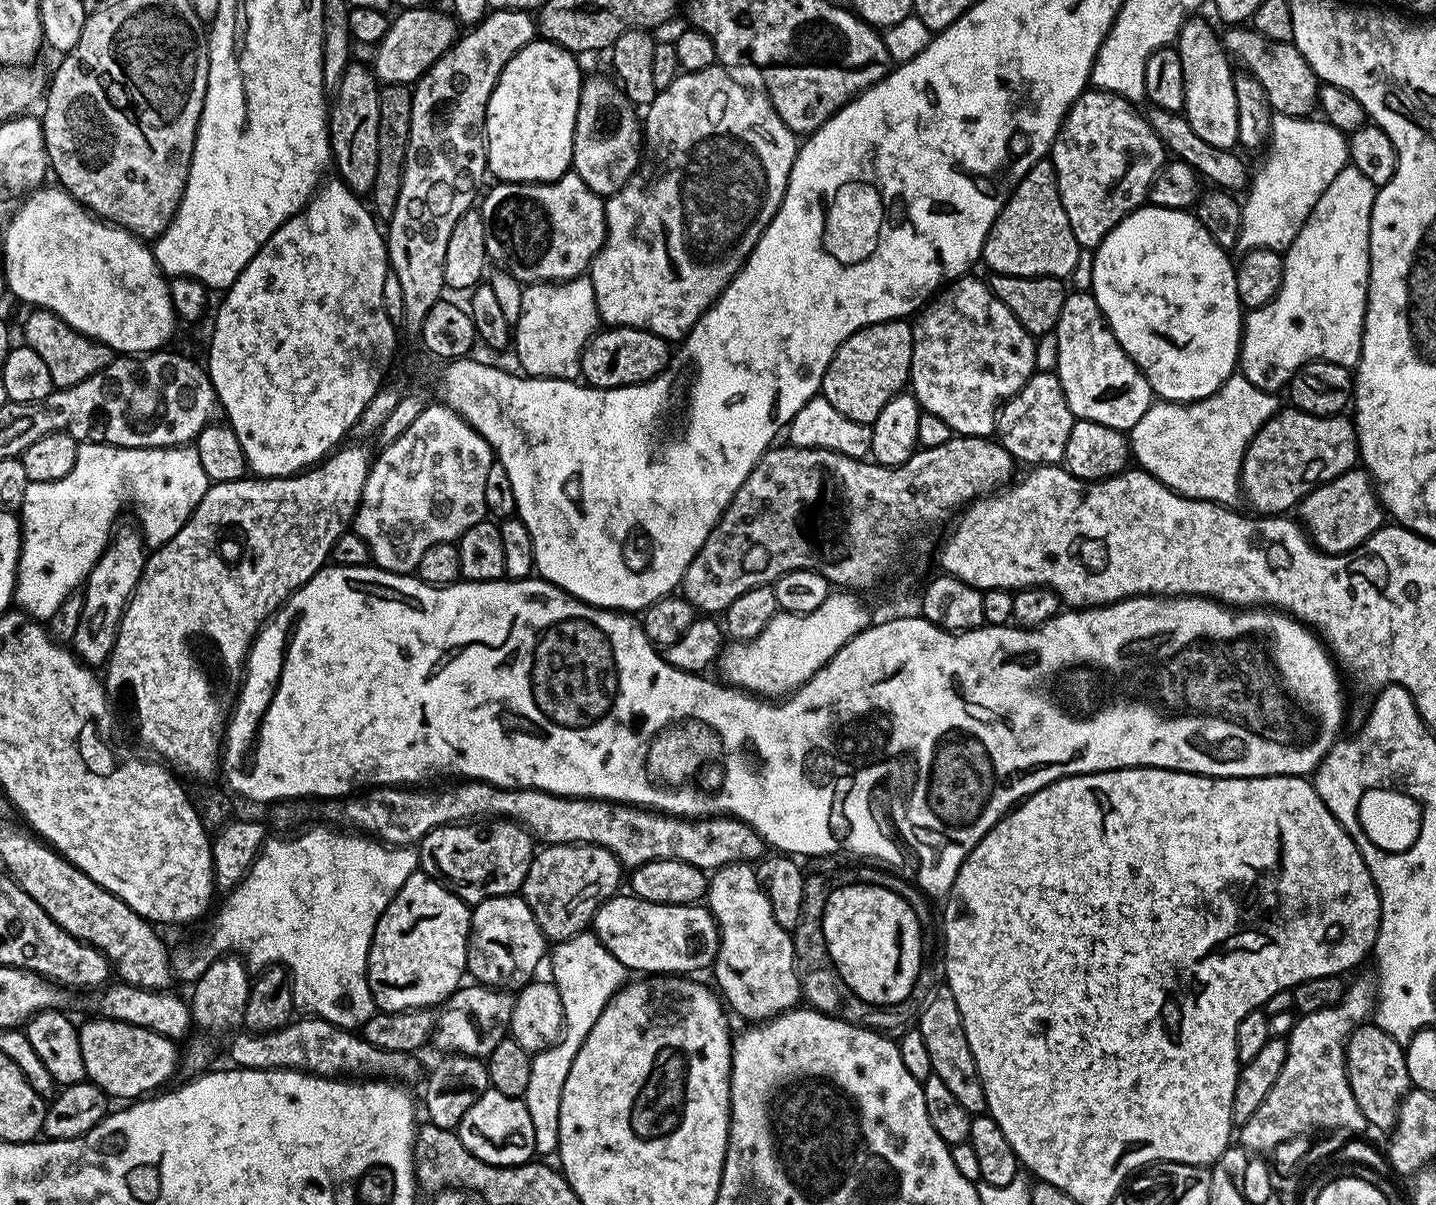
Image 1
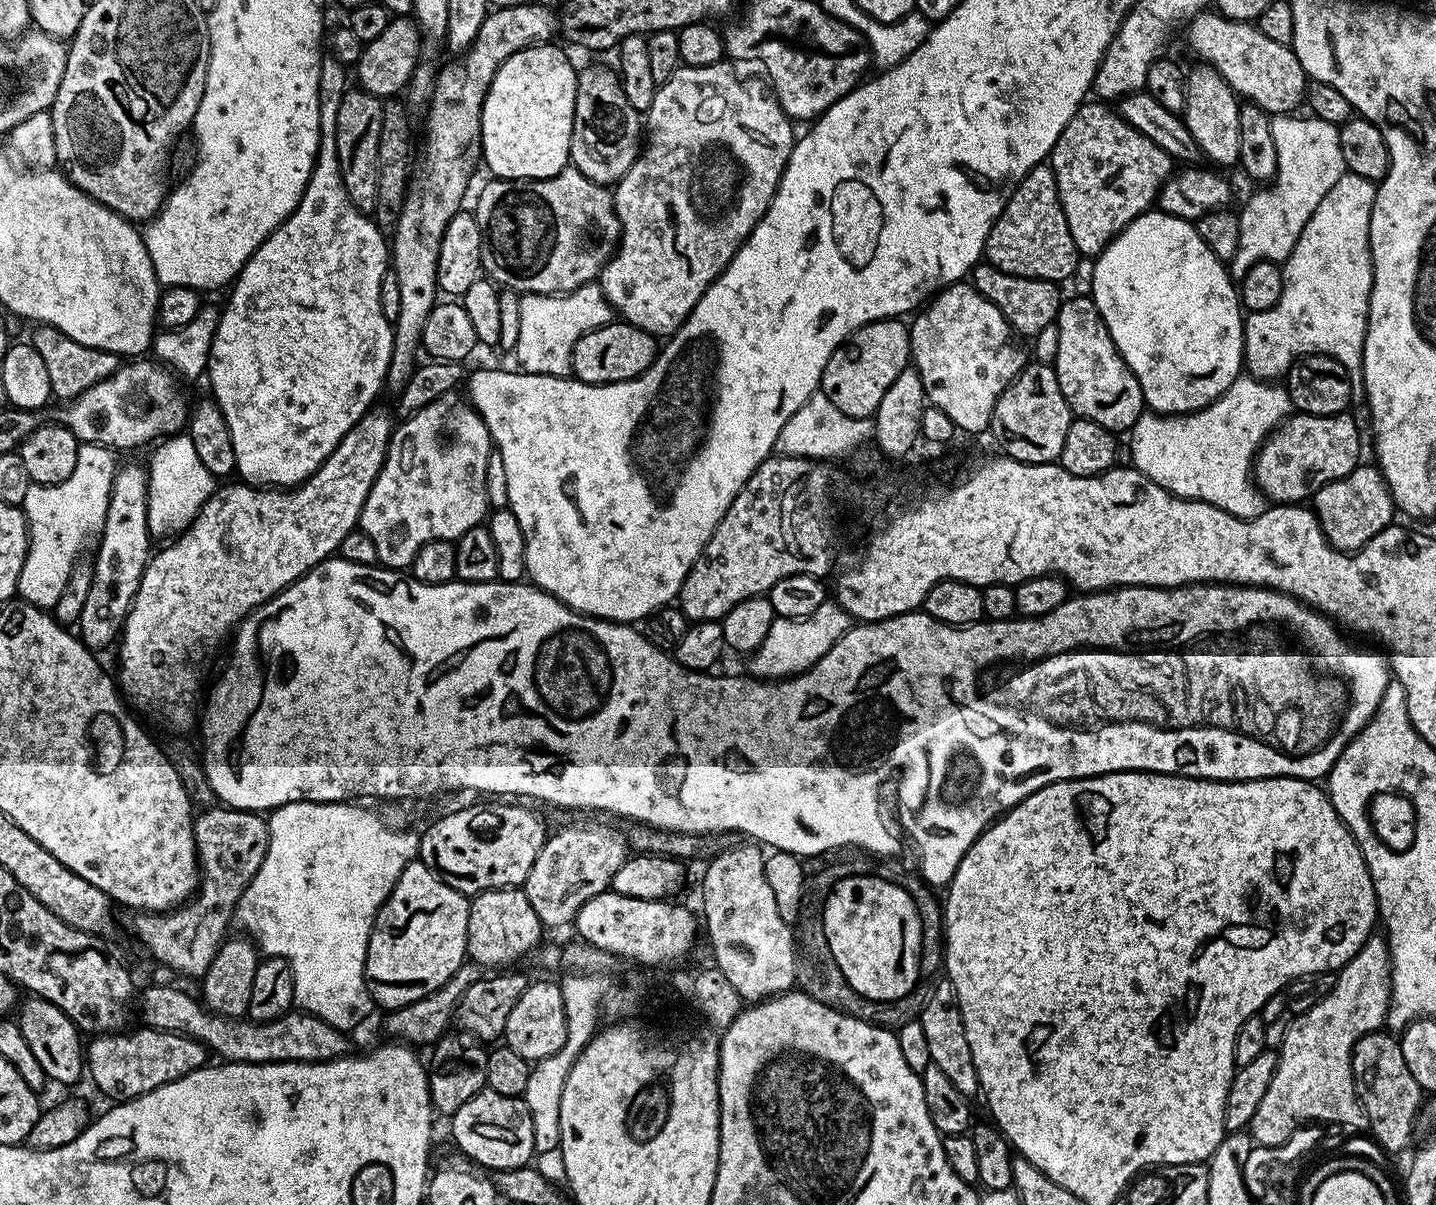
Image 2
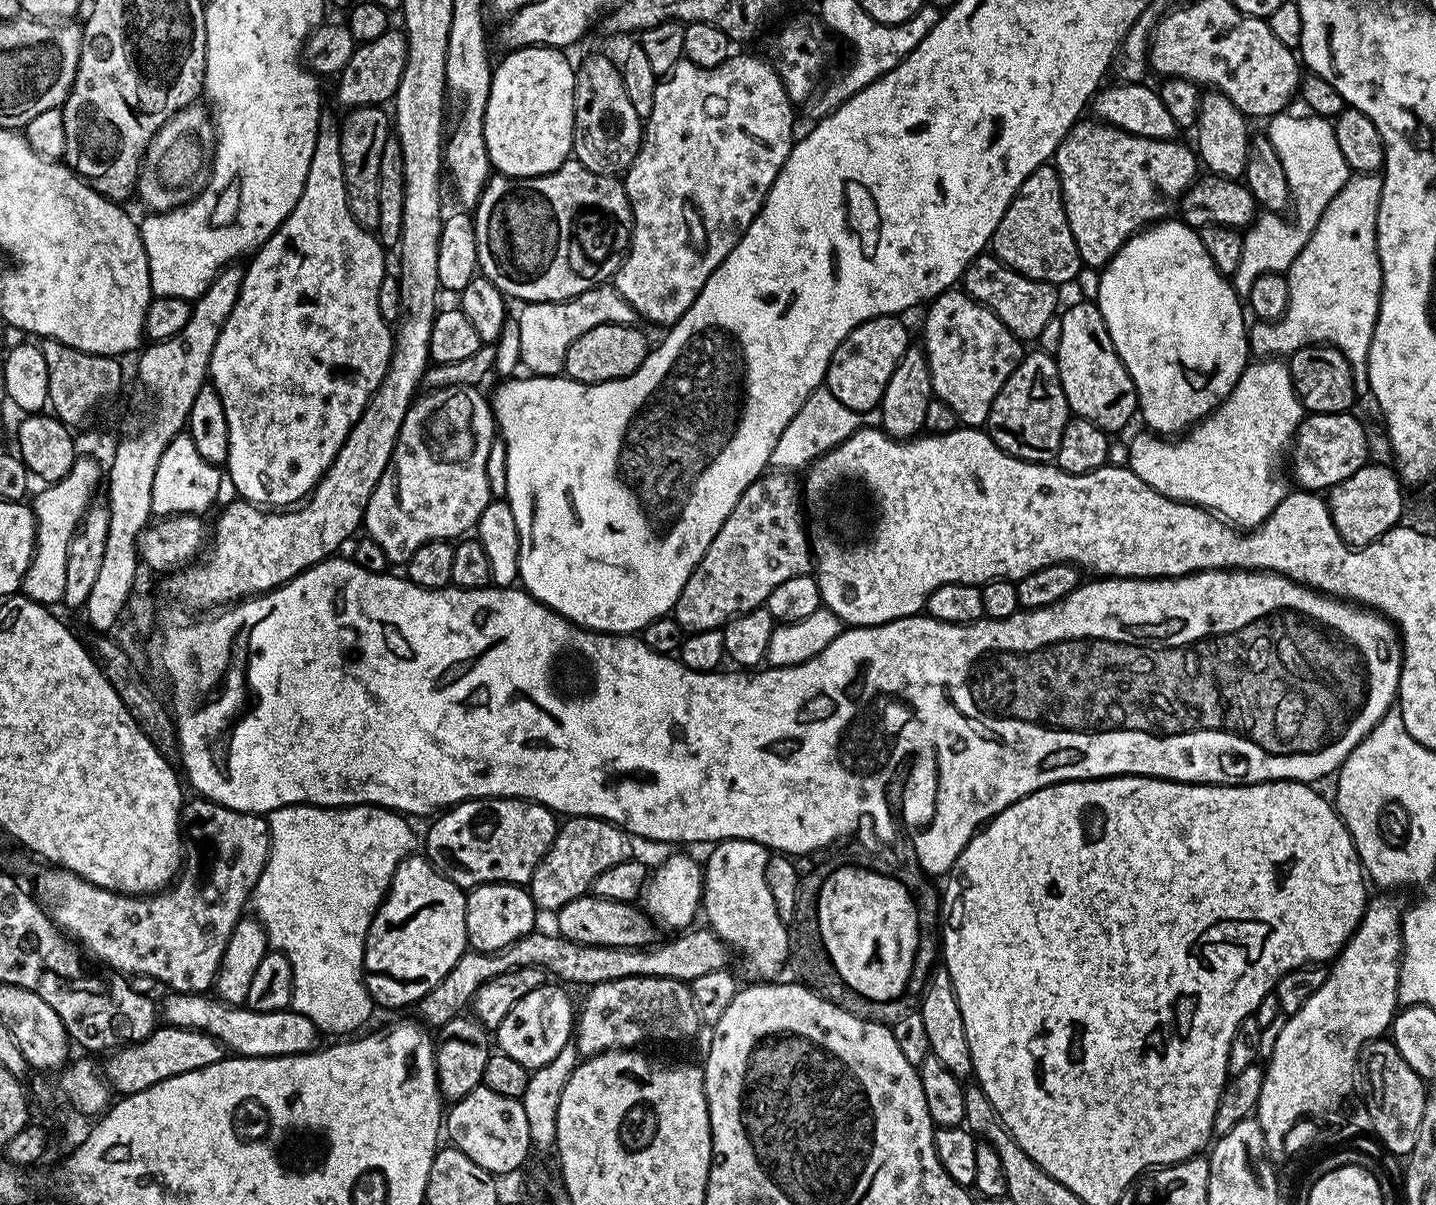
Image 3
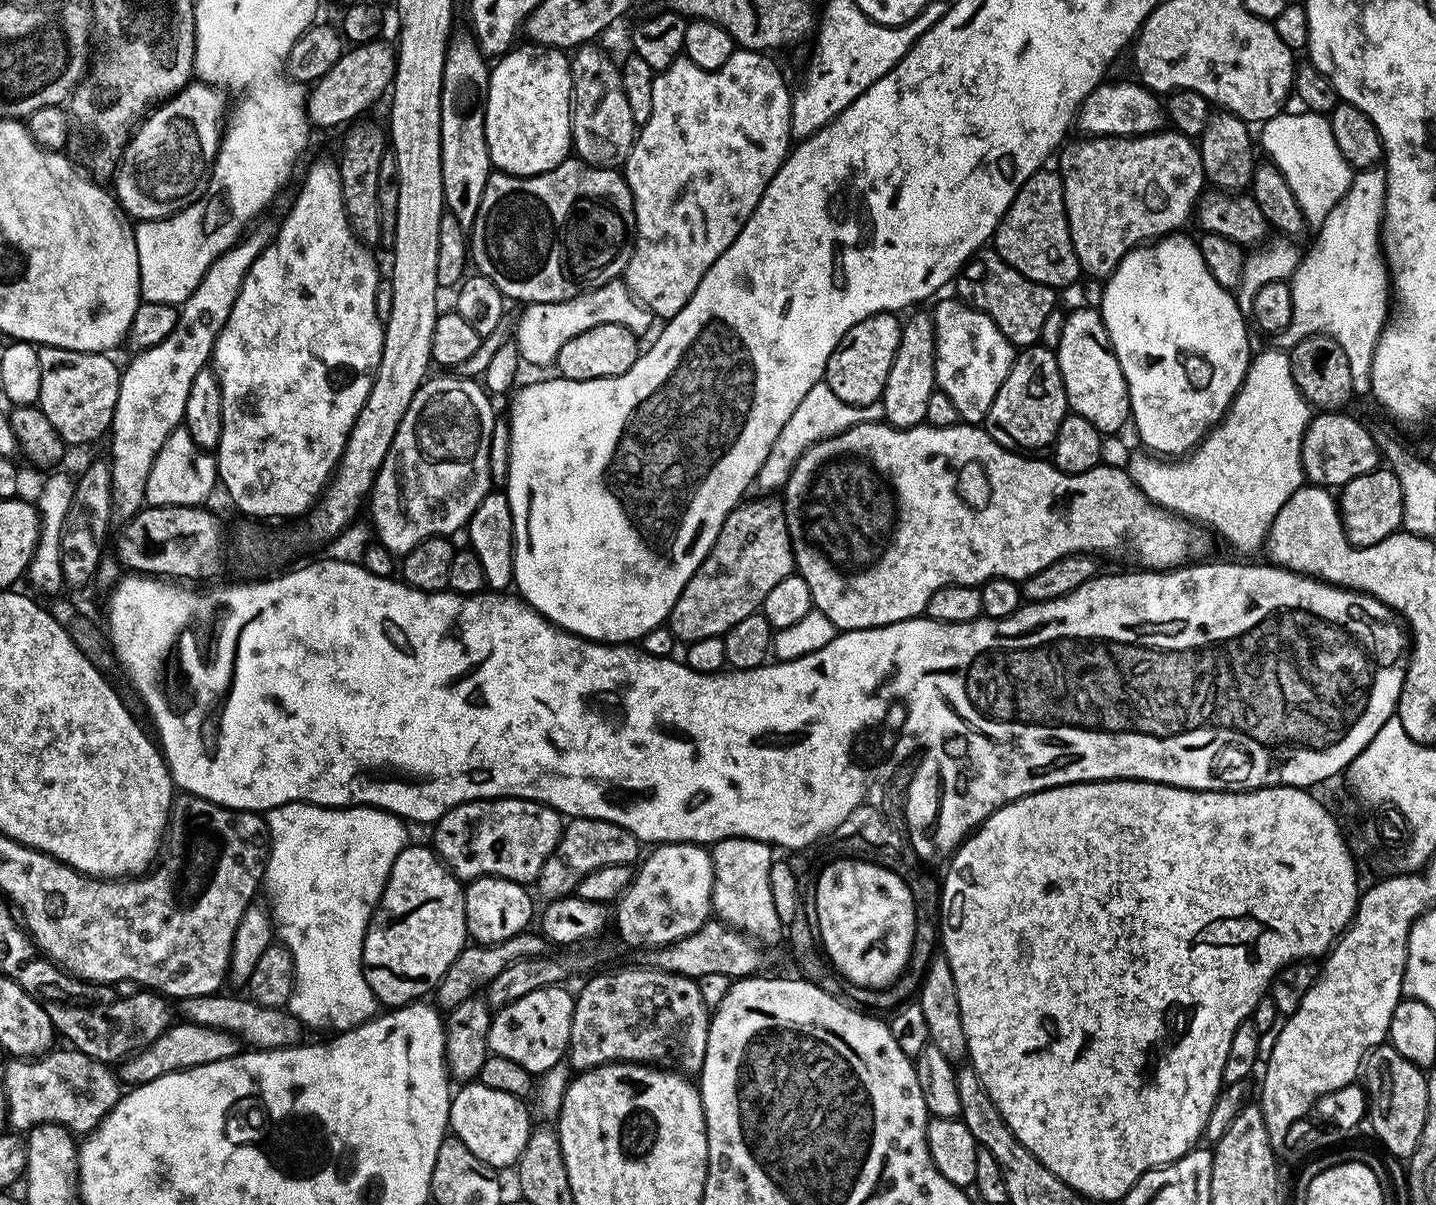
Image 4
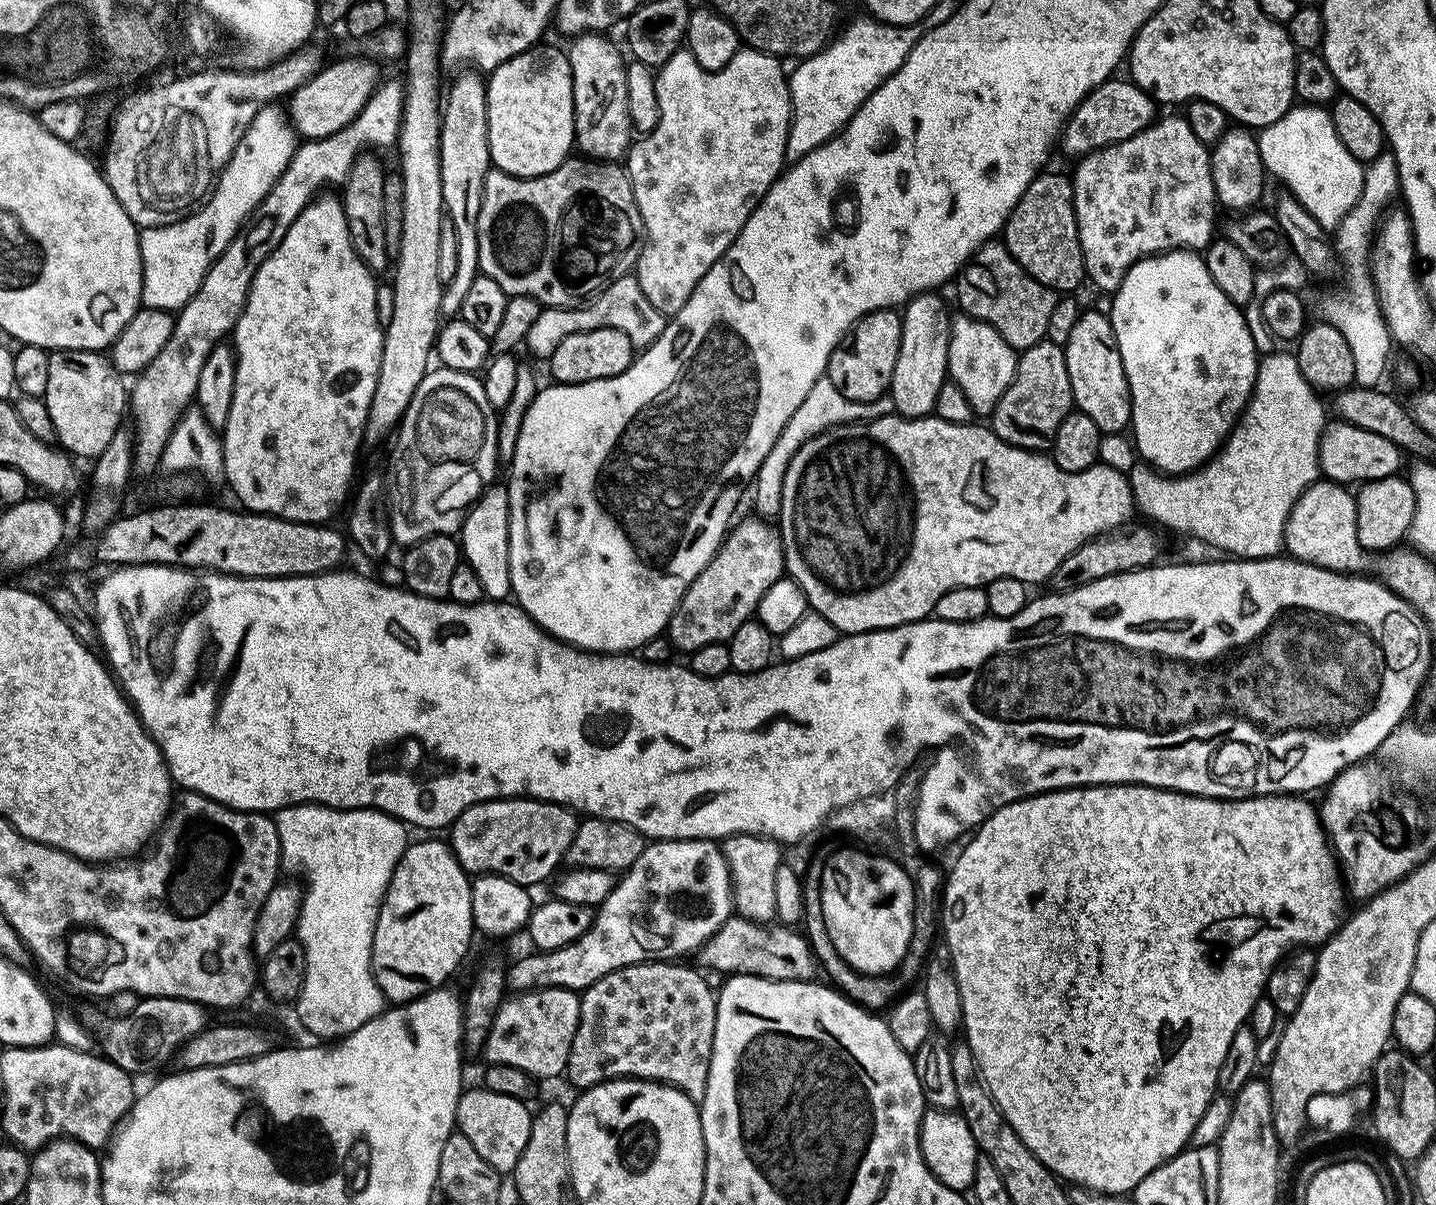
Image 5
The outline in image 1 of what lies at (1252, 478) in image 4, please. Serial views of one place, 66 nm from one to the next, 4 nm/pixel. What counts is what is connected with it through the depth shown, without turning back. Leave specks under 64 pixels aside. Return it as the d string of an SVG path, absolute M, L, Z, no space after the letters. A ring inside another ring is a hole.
M1234 374L1232 377L1223 384L1218 391L1210 394L1201 400L1195 400L1189 404L1169 404L1167 402L1153 402L1152 405L1146 410L1146 414L1142 414L1142 418L1138 418L1138 422L1130 429L1130 452L1143 471L1148 472L1158 482L1162 482L1168 488L1173 488L1180 496L1189 496L1192 500L1209 500L1215 504L1223 504L1225 506L1235 505L1235 500L1238 501L1242 496L1242 489L1240 486L1240 471L1242 470L1242 462L1244 455L1248 449L1248 444L1254 438L1254 434L1258 434L1260 427L1269 420L1270 417L1275 416L1278 411L1276 405L1277 397L1273 393L1256 388L1252 385L1243 374Z

